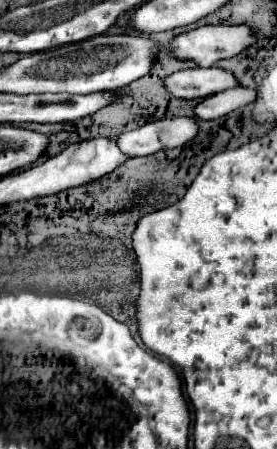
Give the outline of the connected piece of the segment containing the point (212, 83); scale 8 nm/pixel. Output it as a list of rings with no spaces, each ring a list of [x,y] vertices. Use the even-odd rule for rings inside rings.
[[[209,67],[209,69],[181,69],[165,77],[165,91],[177,99],[203,99],[213,93],[237,87],[233,73]]]

